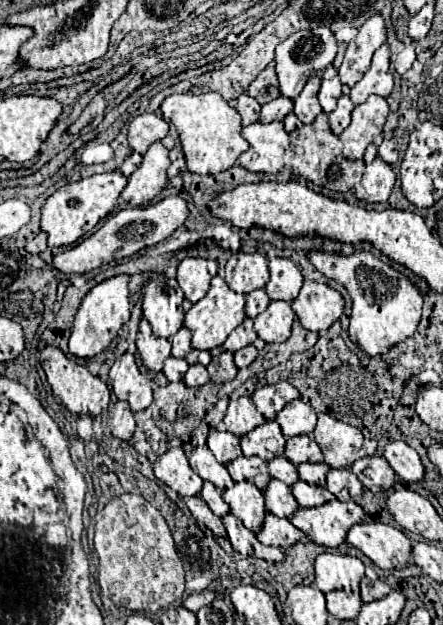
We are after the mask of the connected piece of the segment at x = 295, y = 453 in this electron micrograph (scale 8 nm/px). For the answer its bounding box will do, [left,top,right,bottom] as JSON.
[284,434,324,464]

